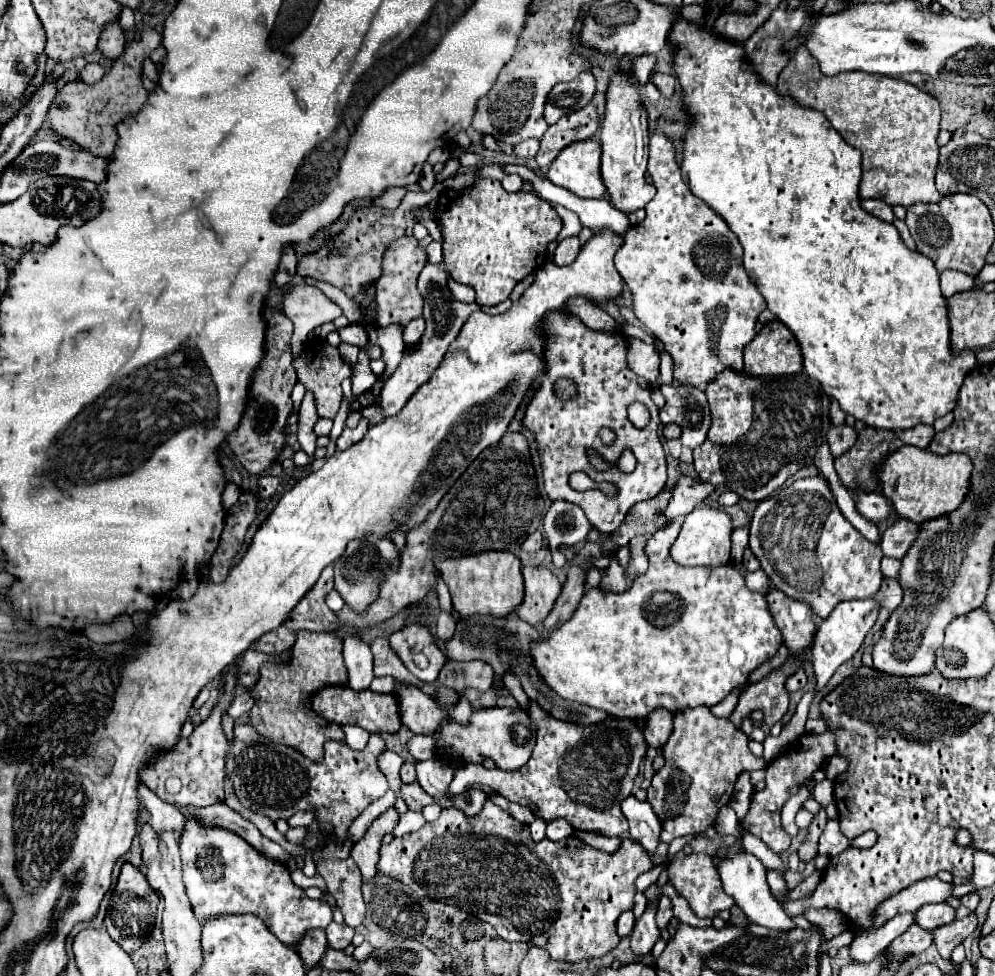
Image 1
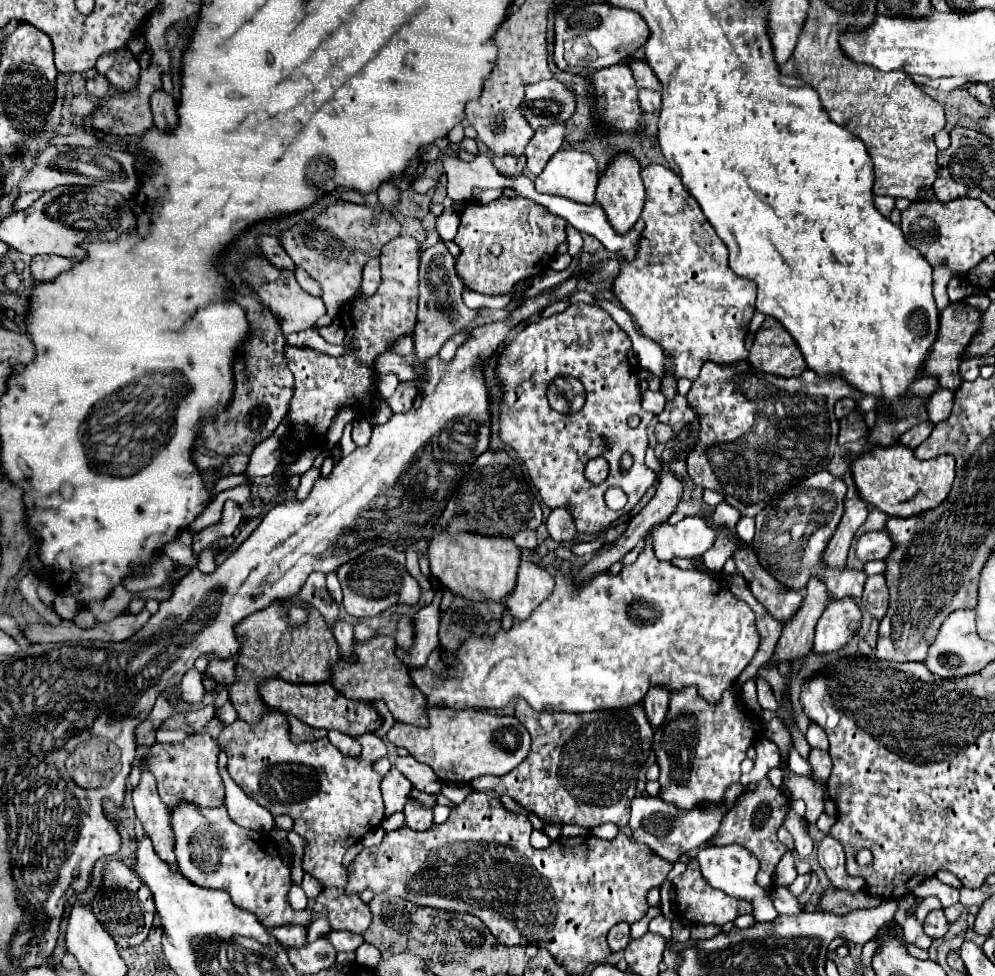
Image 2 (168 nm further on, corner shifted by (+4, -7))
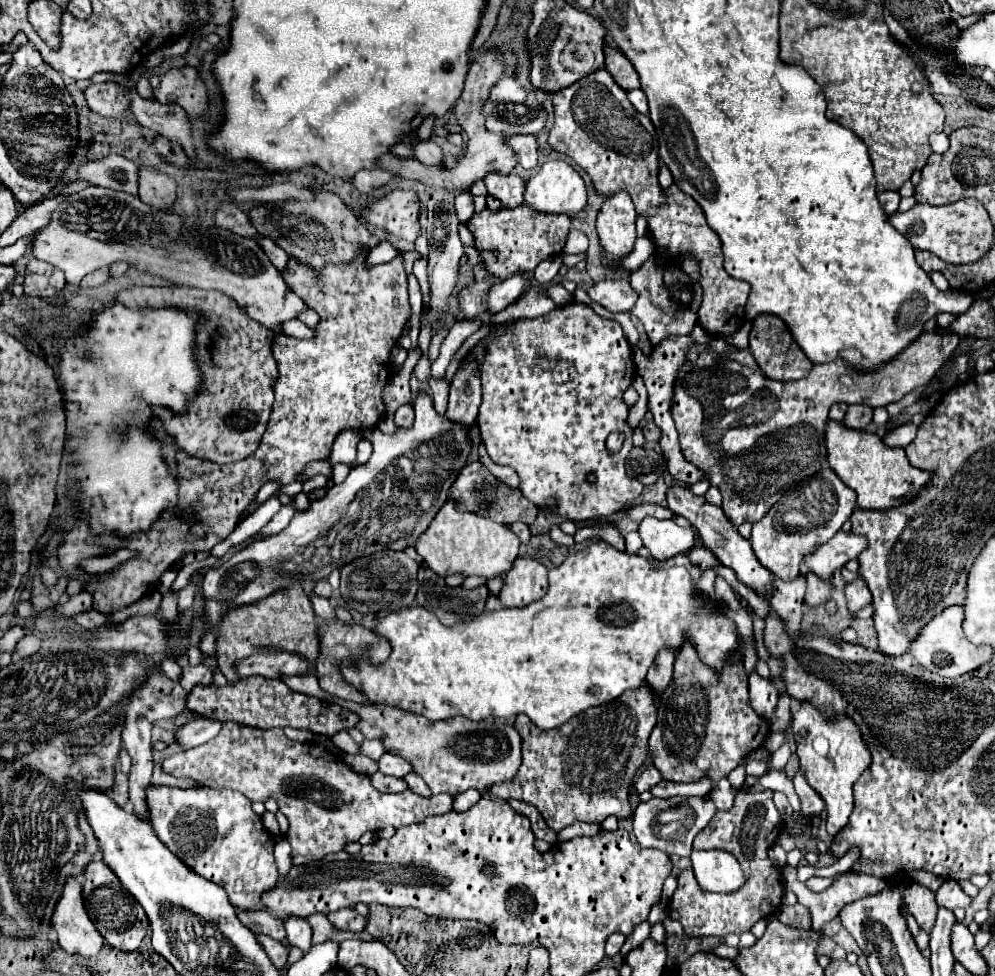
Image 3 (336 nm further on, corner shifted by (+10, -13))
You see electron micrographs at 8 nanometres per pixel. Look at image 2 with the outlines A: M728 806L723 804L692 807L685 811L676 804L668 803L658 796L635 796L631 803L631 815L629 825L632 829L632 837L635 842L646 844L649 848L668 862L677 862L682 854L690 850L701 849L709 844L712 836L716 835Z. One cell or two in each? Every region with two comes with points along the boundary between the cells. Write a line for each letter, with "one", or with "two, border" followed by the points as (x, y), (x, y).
A: one

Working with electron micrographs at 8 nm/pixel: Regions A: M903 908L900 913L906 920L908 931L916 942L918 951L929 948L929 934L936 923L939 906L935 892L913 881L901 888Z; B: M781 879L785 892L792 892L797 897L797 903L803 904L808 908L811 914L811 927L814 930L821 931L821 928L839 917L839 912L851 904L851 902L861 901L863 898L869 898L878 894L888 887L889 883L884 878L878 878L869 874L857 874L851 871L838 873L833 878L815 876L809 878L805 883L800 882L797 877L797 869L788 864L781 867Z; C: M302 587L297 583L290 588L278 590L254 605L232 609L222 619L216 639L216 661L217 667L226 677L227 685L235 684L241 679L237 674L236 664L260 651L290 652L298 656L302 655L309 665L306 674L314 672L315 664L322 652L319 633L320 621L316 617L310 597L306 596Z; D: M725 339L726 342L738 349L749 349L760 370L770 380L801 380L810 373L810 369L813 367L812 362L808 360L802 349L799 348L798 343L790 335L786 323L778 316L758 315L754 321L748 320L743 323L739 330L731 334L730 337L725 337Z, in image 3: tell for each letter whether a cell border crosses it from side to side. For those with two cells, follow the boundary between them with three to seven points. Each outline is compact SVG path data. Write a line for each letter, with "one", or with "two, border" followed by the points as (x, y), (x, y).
A: two, border (903, 908), (909, 912), (916, 923), (928, 935)
B: two, border (833, 878), (824, 889), (818, 892), (809, 889), (805, 883)
C: one
D: two, border (752, 322), (748, 333), (749, 348)

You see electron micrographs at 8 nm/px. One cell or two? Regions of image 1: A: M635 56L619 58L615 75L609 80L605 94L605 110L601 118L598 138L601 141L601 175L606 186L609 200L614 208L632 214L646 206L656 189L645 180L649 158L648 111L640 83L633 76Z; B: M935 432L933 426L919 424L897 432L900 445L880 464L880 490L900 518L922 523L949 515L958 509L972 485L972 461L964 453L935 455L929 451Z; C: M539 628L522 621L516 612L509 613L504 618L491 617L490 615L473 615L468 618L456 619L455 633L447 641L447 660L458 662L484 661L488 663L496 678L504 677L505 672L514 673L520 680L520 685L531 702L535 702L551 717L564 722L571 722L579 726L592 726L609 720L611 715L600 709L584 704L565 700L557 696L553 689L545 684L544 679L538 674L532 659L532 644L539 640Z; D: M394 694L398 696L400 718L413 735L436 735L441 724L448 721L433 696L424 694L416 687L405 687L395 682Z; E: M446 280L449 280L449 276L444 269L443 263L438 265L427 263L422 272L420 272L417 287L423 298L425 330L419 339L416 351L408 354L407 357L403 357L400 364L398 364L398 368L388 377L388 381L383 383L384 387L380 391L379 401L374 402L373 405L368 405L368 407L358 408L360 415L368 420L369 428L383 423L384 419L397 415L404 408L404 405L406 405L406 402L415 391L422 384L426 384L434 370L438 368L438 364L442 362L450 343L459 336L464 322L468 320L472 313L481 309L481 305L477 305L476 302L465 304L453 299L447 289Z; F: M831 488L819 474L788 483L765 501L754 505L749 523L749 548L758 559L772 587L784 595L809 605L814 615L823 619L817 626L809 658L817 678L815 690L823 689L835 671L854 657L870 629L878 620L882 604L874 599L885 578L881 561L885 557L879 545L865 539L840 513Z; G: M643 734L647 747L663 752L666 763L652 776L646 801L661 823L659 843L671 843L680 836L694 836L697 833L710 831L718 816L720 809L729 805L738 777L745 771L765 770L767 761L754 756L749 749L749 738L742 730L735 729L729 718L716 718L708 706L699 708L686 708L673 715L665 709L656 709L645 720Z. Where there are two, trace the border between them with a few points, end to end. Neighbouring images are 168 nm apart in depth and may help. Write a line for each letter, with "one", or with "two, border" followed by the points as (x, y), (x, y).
A: one
B: two, border (900, 444), (912, 444), (917, 448), (928, 449)
C: one
D: one
E: one
F: two, border (872, 598), (843, 600), (823, 620)
G: two, border (673, 715), (671, 732), (662, 745), (661, 750)

